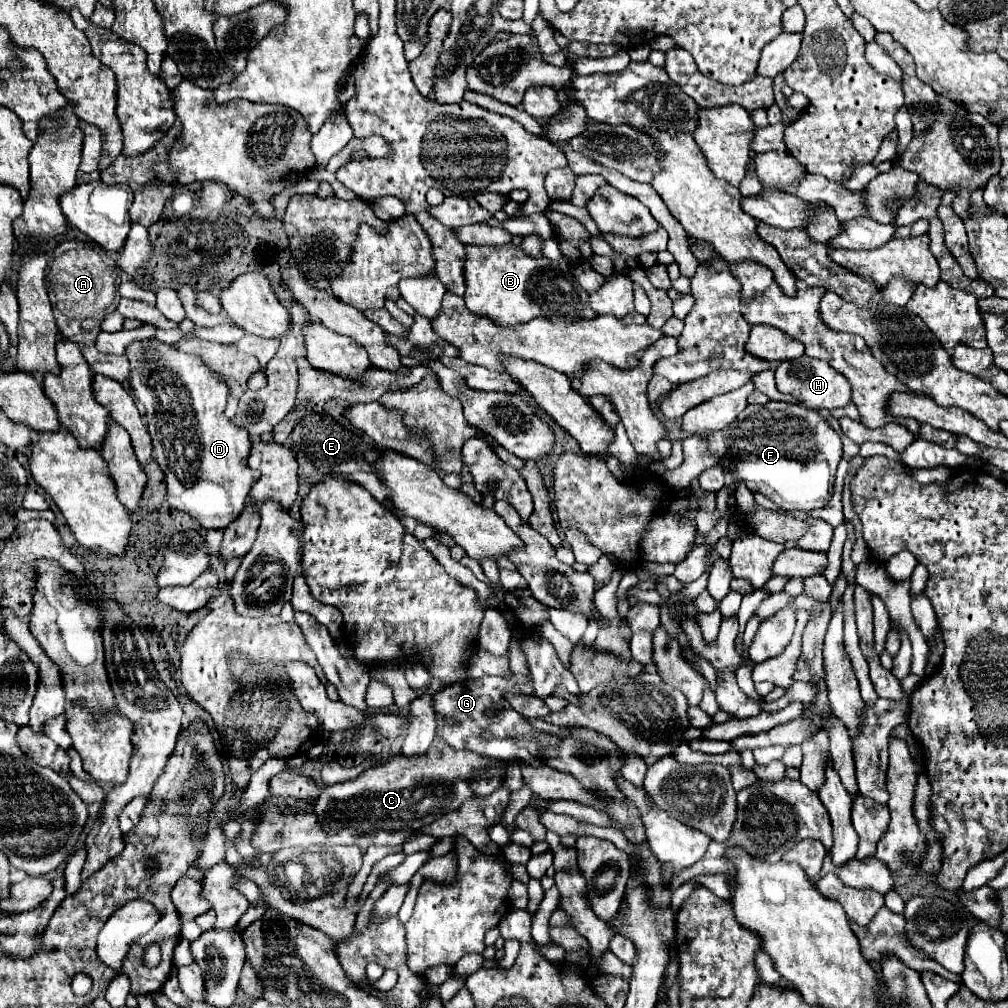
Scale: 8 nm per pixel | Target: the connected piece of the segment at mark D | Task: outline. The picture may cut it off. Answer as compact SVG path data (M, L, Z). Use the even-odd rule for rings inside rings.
M156 337L136 339L126 347L126 359L130 363L128 385L138 403L144 407L144 417L148 423L150 437L154 441L154 459L166 475L168 503L178 511L188 513L198 519L206 529L228 527L244 509L244 501L252 485L260 479L258 471L246 465L248 451L252 447L248 431L232 423L224 411L228 403L228 383L212 371L198 355L188 355L174 345L166 345Z

